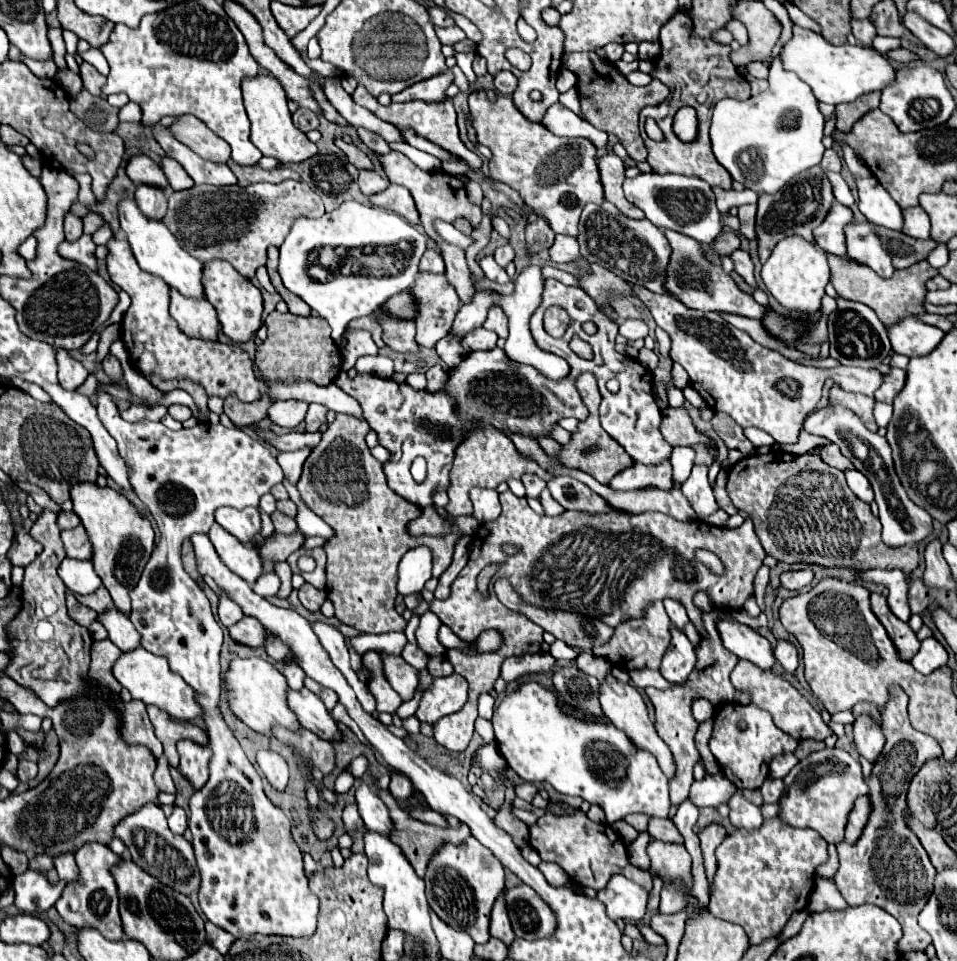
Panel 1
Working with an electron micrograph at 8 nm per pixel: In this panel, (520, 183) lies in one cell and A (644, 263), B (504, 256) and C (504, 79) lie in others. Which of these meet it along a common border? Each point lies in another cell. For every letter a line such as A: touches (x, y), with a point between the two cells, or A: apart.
A: touches (581, 213)
B: apart
C: touches (505, 95)

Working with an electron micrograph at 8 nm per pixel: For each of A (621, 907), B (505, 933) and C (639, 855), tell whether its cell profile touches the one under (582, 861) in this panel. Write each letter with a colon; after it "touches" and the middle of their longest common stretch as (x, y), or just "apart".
A: touches (628, 879)
B: apart
C: touches (633, 863)

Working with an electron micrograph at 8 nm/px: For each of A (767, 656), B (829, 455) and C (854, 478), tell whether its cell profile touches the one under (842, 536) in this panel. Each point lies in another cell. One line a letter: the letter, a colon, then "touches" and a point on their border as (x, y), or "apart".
A: apart
B: touches (828, 464)
C: touches (853, 491)

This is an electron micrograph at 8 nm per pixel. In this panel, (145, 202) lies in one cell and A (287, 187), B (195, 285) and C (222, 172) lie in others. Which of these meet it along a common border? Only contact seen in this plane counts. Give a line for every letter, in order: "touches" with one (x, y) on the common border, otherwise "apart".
A: touches (166, 209)
B: touches (143, 213)
C: apart

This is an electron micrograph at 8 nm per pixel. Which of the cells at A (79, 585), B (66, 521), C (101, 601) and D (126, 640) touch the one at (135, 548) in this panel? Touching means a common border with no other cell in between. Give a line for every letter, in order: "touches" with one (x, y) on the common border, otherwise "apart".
A: touches (95, 571)
B: touches (77, 516)
C: touches (108, 593)
D: touches (119, 611)

